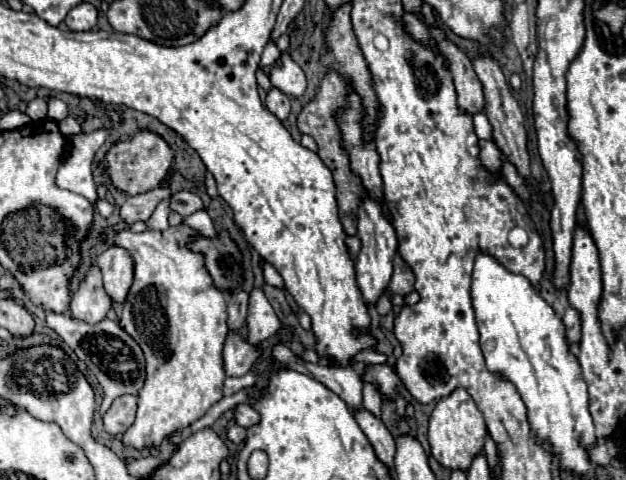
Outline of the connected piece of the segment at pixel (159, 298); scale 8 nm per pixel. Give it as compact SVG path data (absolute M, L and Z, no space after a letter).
M185 223L177 227L169 227L165 231L143 231L133 233L131 229L123 229L119 233L113 233L107 229L101 239L109 239L115 245L121 245L131 251L135 259L135 281L129 289L127 301L123 305L121 315L121 327L141 345L145 361L147 361L147 377L143 383L143 389L137 393L139 409L137 419L129 427L129 431L123 435L123 443L131 445L135 449L147 447L159 447L159 443L173 431L187 427L189 423L203 417L211 405L223 399L223 343L227 337L227 299L221 289L215 289L215 283L211 281L211 275L207 273L203 265L203 253L195 253L187 249L191 241L197 241L201 235L199 231L187 227Z

